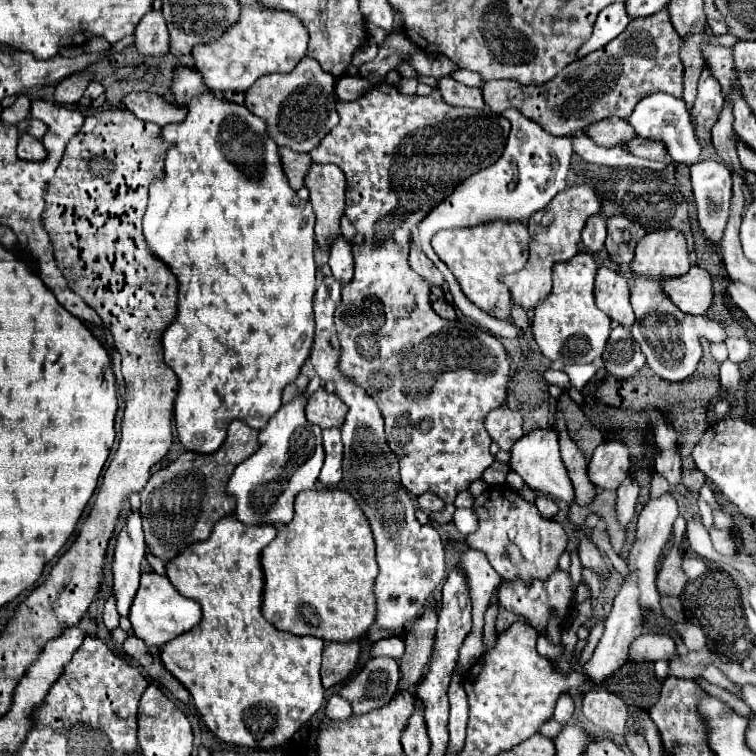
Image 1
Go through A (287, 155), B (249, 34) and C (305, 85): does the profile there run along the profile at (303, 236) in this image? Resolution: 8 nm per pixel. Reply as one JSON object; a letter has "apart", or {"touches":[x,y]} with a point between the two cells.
{"A":{"touches":[283,172]},"B":{"touches":[203,80]},"C":{"touches":[265,123]}}

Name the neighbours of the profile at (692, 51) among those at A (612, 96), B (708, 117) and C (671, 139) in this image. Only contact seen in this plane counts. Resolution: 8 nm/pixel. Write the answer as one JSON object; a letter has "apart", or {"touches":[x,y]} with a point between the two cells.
{"A":{"touches":[683,68]},"B":{"touches":[697,88]},"C":{"touches":[685,104]}}

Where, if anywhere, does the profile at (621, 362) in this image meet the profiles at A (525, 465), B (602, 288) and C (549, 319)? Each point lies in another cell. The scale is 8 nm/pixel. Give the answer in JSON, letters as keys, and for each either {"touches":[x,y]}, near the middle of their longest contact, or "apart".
{"A":"apart","B":{"touches":[622,325]},"C":{"touches":[607,340]}}

